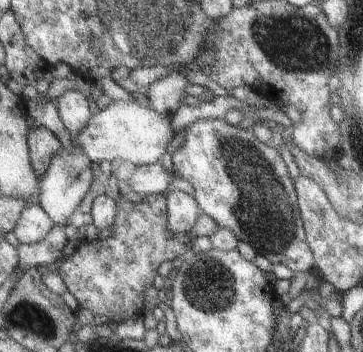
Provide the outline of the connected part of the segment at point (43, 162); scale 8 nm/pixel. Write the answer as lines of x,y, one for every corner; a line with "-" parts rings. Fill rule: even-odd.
33,126
28,129
26,143
29,151
29,161
31,169
37,177
45,173
45,169
55,153
61,151
61,144
57,137
43,126

